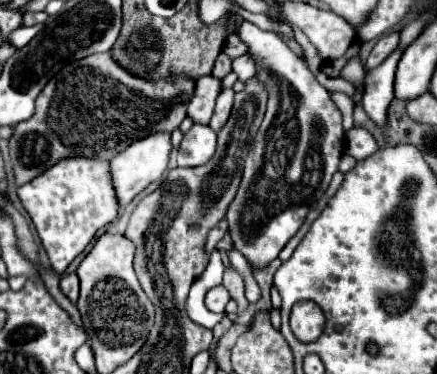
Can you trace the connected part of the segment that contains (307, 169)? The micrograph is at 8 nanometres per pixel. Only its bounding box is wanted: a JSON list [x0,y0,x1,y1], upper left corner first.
[226,21,344,267]

